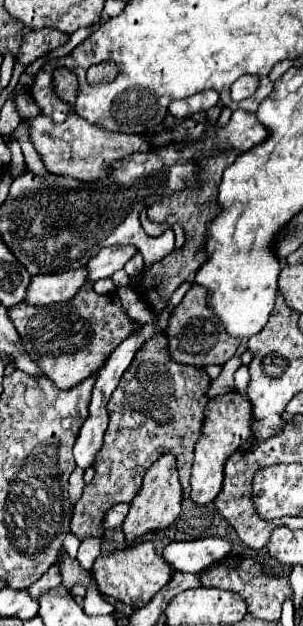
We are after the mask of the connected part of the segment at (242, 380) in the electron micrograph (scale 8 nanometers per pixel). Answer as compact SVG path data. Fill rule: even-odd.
M242 365L235 373L234 375L234 381L235 381L235 390L239 391L241 395L247 400L247 385L249 384L249 370L247 365Z

